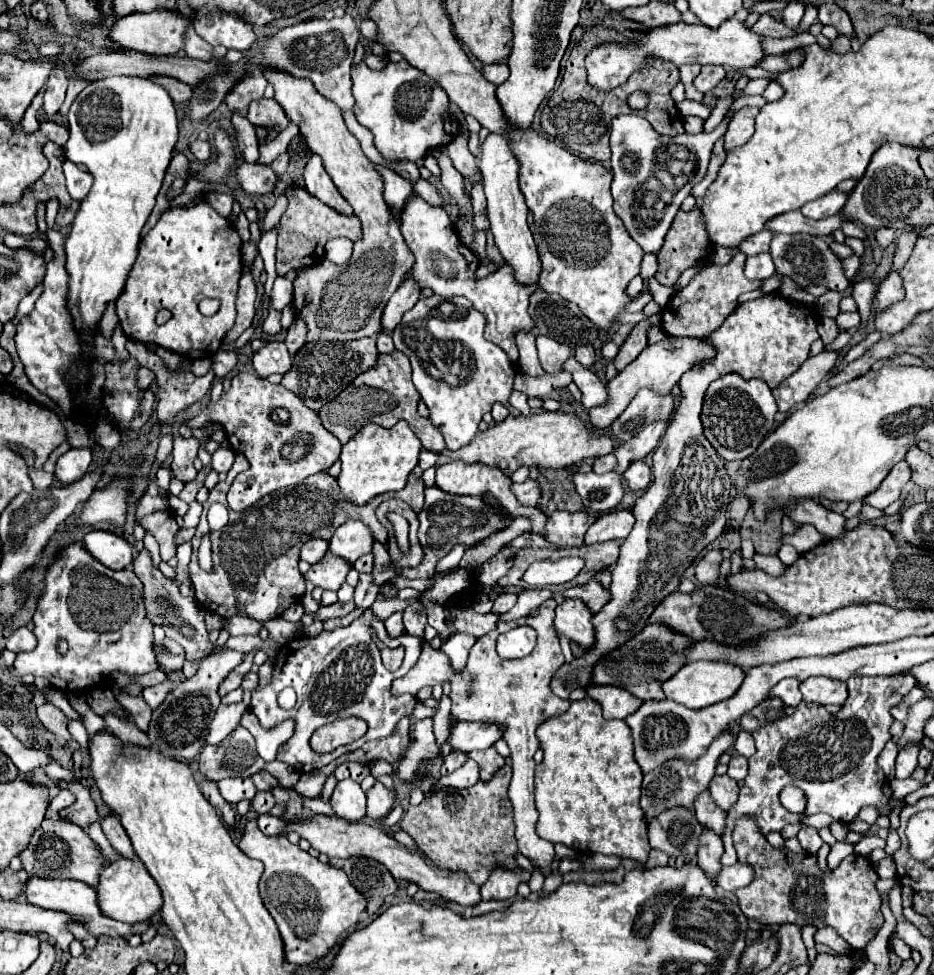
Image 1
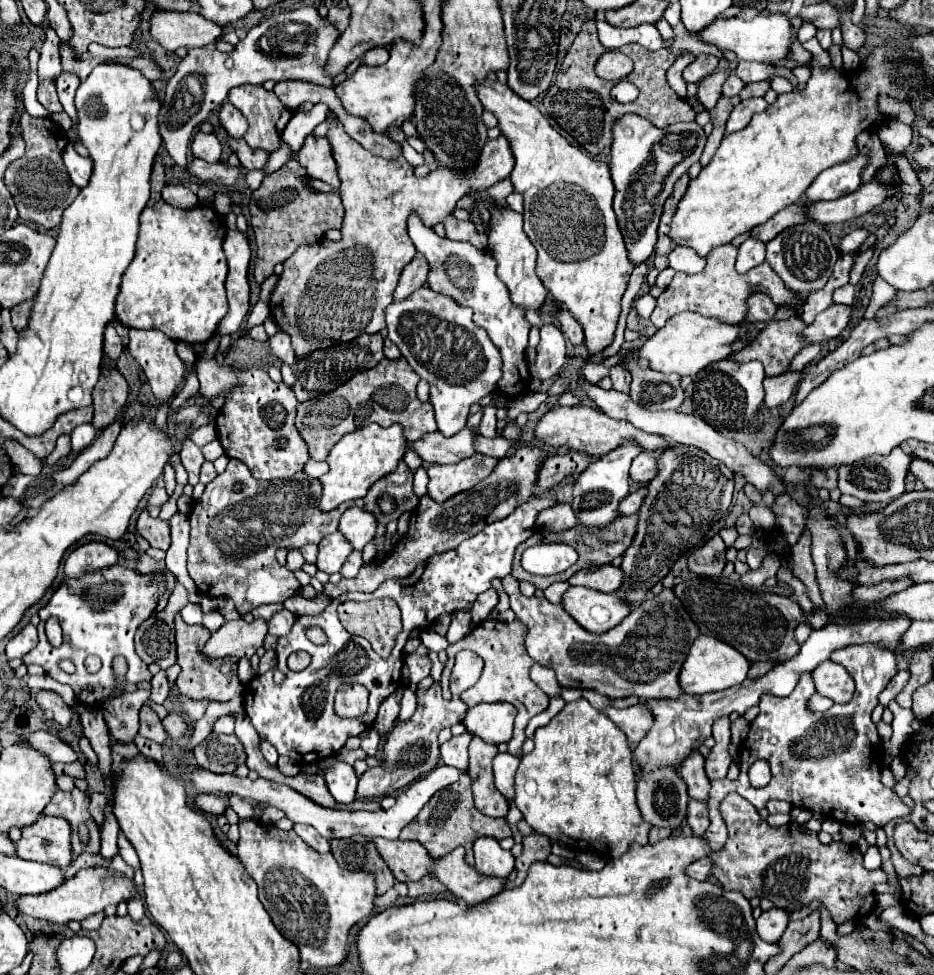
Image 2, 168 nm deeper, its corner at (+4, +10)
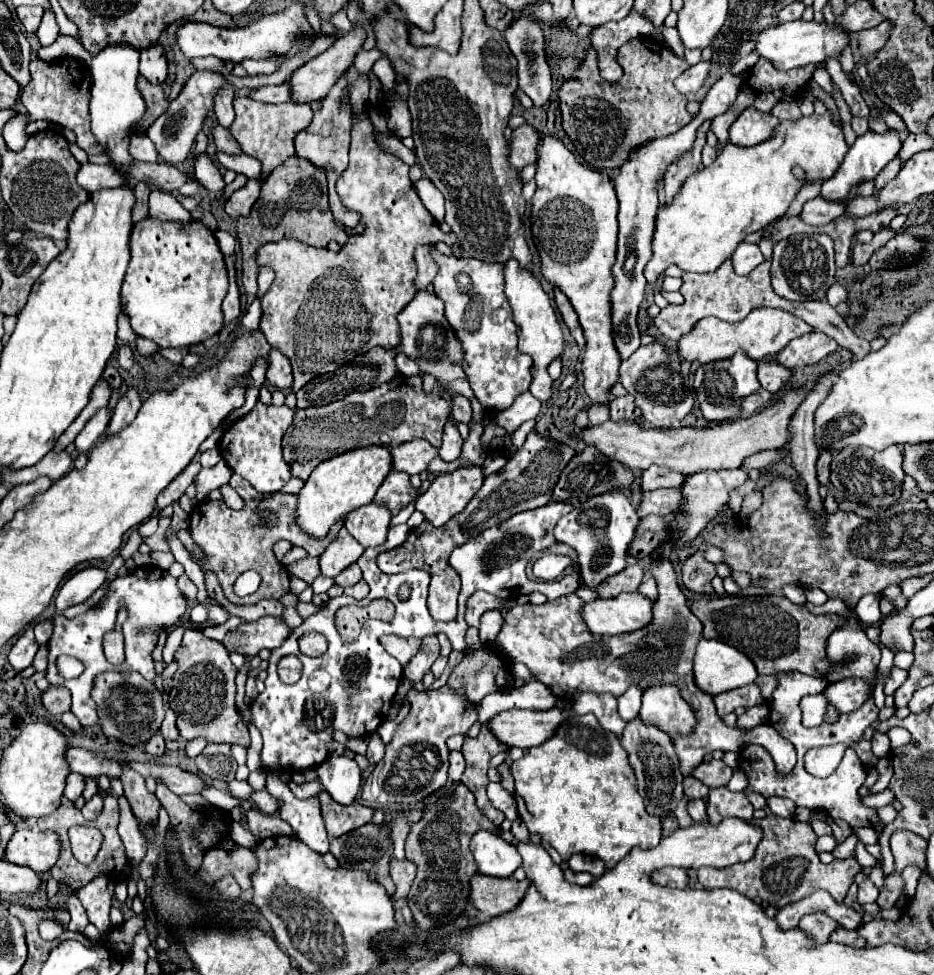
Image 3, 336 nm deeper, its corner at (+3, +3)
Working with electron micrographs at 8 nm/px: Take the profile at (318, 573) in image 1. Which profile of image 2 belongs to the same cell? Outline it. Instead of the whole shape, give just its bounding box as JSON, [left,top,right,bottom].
[318,532,354,574]

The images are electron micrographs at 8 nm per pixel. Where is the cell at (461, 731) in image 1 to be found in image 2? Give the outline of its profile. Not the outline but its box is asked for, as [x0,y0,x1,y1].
[464,702,516,744]

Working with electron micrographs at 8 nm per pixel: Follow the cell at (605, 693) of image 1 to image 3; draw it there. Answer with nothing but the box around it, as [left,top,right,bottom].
[619,687,641,721]

